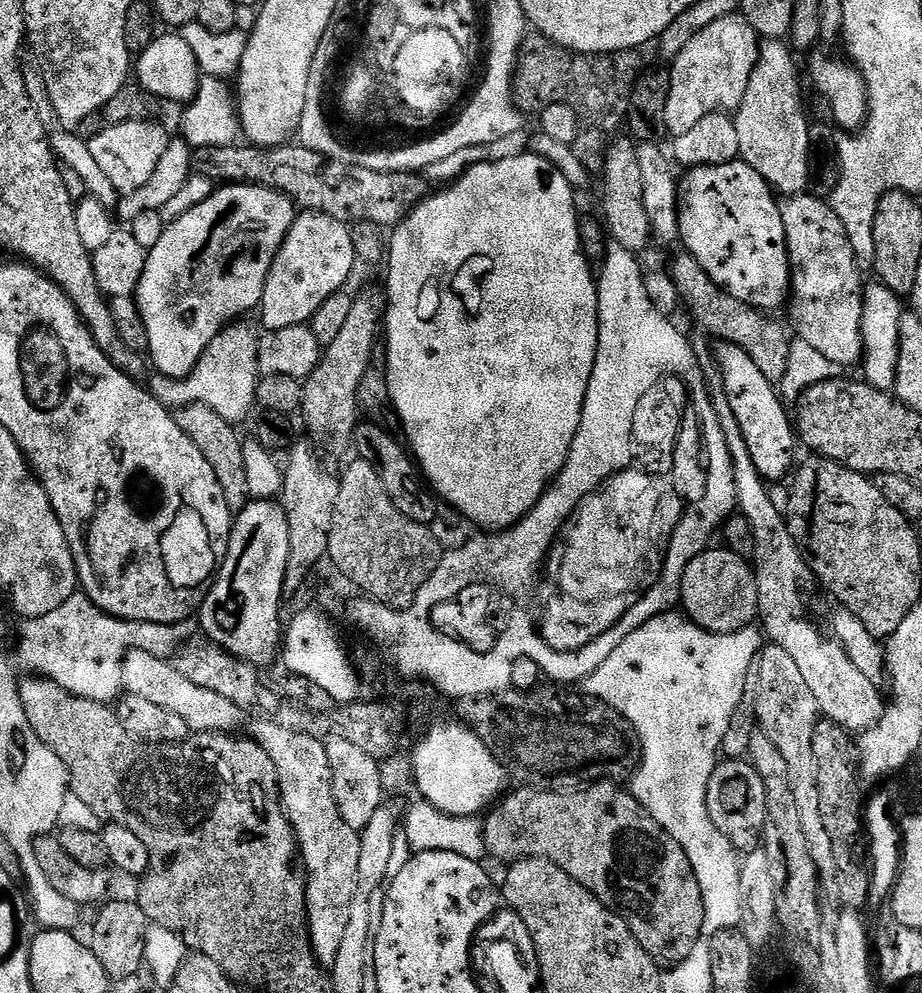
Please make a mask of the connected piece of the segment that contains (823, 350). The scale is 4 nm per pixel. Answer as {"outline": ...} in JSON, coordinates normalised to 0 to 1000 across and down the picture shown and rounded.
{"outline":[[[869,195],[867,197],[860,197],[858,199],[851,200],[846,210],[846,215],[848,216],[848,222],[850,224],[850,227],[852,228],[852,240],[855,241],[855,258],[856,258],[857,265],[859,268],[859,273],[860,273],[859,292],[857,295],[857,311],[859,310],[859,326],[860,326],[860,327],[858,326],[858,329],[861,331],[861,334],[862,334],[861,329],[863,329],[863,334],[866,337],[868,337],[864,339],[867,339],[867,341],[871,343],[871,345],[877,346],[879,348],[883,348],[883,352],[887,352],[887,356],[892,356],[892,361],[896,361],[900,365],[905,365],[907,367],[908,372],[915,373],[915,371],[926,370],[927,367],[930,370],[930,368],[932,368],[934,364],[936,364],[939,358],[939,347],[937,345],[937,307],[939,305],[939,282],[936,282],[936,280],[933,279],[933,270],[935,270],[934,263],[930,262],[928,260],[928,253],[926,252],[926,248],[922,244],[922,240],[920,239],[920,236],[918,234],[918,228],[913,228],[913,224],[909,220],[909,216],[907,215],[906,209],[902,208],[901,204],[894,202],[894,205],[893,205],[893,203],[889,202],[887,198],[881,197],[881,196],[882,195]]]}

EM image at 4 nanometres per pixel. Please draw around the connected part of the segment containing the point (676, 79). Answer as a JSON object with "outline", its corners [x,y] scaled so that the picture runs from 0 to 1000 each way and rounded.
{"outline":[[[806,14],[781,18],[748,40],[744,50],[727,64],[729,87],[722,125],[730,138],[749,133],[767,117],[794,115],[802,110],[824,60],[825,43],[825,36]]]}

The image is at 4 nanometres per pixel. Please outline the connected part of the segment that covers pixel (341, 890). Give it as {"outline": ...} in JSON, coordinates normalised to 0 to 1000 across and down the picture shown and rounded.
{"outline":[[[291,723],[274,724],[278,726],[275,726],[269,734],[267,734],[267,737],[272,744],[280,746],[280,748],[283,749],[289,756],[291,756],[293,763],[299,771],[299,778],[304,784],[304,801],[306,803],[308,816],[312,820],[312,825],[317,827],[317,834],[320,835],[321,844],[325,848],[325,861],[334,883],[334,936],[338,940],[338,956],[343,959],[343,968],[347,974],[352,977],[359,977],[362,973],[362,969],[367,965],[367,957],[371,954],[371,948],[375,942],[375,933],[380,933],[380,920],[382,919],[384,904],[386,903],[386,897],[388,896],[388,884],[390,883],[389,865],[393,864],[390,838],[377,830],[376,826],[373,824],[373,819],[369,816],[368,809],[366,809],[362,805],[362,770],[359,761],[356,759],[352,746],[342,745],[341,743],[332,740],[330,737],[322,737],[320,733],[307,732],[300,728],[300,726],[299,730],[297,726],[286,724]]]}

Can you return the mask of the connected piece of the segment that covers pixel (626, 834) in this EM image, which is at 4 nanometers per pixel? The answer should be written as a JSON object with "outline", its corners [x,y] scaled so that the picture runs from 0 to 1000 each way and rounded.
{"outline":[[[652,788],[650,790],[640,790],[636,794],[628,796],[587,796],[581,792],[568,792],[573,794],[564,794],[561,798],[552,797],[528,819],[529,826],[525,831],[525,851],[530,863],[535,862],[538,866],[551,866],[550,868],[559,868],[561,866],[574,866],[577,862],[589,862],[590,865],[601,868],[610,876],[614,876],[614,880],[618,880],[618,884],[623,884],[632,894],[639,894],[653,907],[658,910],[665,918],[677,923],[679,930],[683,933],[683,937],[688,941],[688,945],[692,945],[694,952],[707,962],[707,966],[720,973],[732,973],[741,971],[743,967],[752,966],[753,960],[756,958],[755,950],[758,949],[759,943],[764,939],[764,909],[761,908],[761,896],[755,887],[753,876],[748,872],[748,868],[744,864],[744,860],[740,856],[740,852],[726,838],[718,832],[714,832],[714,828],[709,828],[709,824],[700,816],[685,801],[684,797],[677,798],[671,789]]]}

